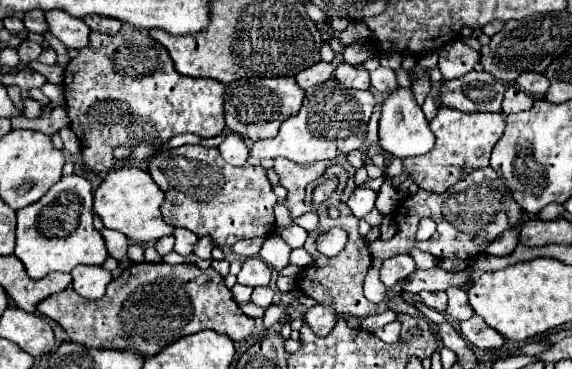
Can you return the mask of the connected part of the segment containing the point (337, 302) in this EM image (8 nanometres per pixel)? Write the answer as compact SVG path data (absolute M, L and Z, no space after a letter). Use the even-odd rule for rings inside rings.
M330 166L330 170L326 170L323 177L336 180L338 186L336 186L336 190L330 194L330 198L324 200L324 202L316 208L316 214L320 216L320 224L318 224L316 230L312 230L312 232L308 234L308 240L306 240L306 244L304 244L304 250L314 258L314 262L312 262L310 266L306 266L306 268L296 276L296 288L298 288L302 294L314 298L318 304L322 302L322 304L326 304L326 306L334 306L340 314L352 314L352 316L356 316L356 318L366 318L366 316L378 312L378 304L366 300L366 296L362 294L364 276L366 276L366 272L368 272L368 268L370 268L370 264L372 264L372 256L370 256L366 238L360 236L360 232L358 232L358 218L354 218L354 216L350 214L350 210L346 210L346 204L340 202L342 190L344 190L346 180L348 180L348 174L346 174L346 170L344 170L342 166ZM330 204L334 204L334 206L340 210L340 218L336 218L336 220L328 218L326 208L328 208ZM328 228L342 228L342 230L348 232L348 244L346 244L346 248L344 248L336 258L326 258L326 256L322 256L322 254L316 250L316 236L320 234L320 230L328 230Z

